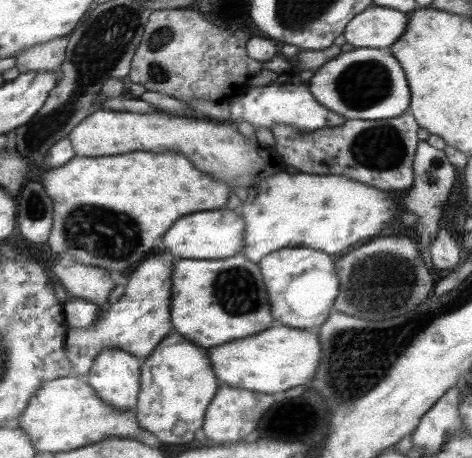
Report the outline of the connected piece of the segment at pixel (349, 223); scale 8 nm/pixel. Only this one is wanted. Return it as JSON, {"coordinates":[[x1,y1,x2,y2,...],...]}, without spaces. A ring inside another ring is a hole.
{"coordinates":[[278,173,254,182,248,190,246,202,238,208,246,221,246,241,242,254,254,263,259,263,264,255,278,251,282,247,314,247,318,251,326,251,328,255,346,251,356,245,356,241,370,241,376,237,380,229,394,217,396,203,381,188,372,187,350,177,338,175,288,175]]}

